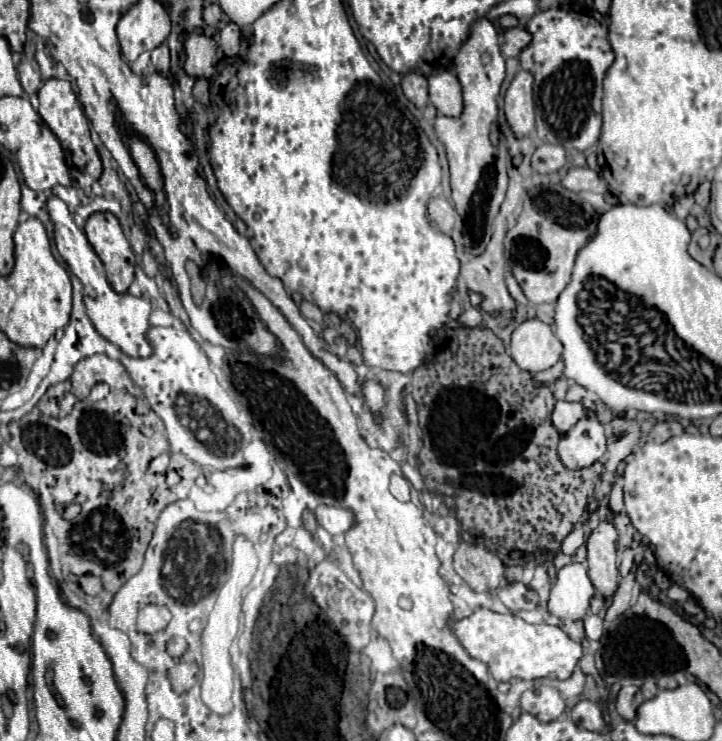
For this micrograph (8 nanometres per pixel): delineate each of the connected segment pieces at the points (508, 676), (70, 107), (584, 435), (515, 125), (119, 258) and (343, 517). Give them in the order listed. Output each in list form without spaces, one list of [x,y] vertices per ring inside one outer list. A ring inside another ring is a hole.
[[[481,608],[467,618],[451,618],[449,626],[469,656],[485,662],[497,682],[507,682],[513,678],[565,680],[573,674],[579,658],[583,656],[581,644],[573,642],[559,626],[527,624],[513,614],[499,614]]]
[[[47,80],[39,88],[37,96],[39,96],[39,110],[37,110],[39,116],[51,128],[51,132],[59,138],[73,180],[85,192],[85,196],[89,196],[91,184],[101,176],[101,160],[99,160],[99,154],[95,150],[93,142],[91,142],[89,124],[87,124],[87,118],[79,106],[77,96],[71,92],[71,86],[67,80]]]
[[[595,418],[579,420],[559,442],[559,458],[571,470],[581,470],[601,460],[607,450],[603,424]]]
[[[521,70],[505,92],[505,118],[515,138],[529,136],[535,130],[533,108],[533,76]]]
[[[111,212],[91,214],[85,224],[85,236],[101,258],[109,284],[119,294],[127,292],[135,274],[135,254],[121,230],[119,220]]]
[[[327,504],[317,506],[315,518],[317,518],[317,524],[323,526],[329,534],[345,534],[347,528],[351,528],[353,524],[351,512],[347,512],[345,508],[327,506]]]

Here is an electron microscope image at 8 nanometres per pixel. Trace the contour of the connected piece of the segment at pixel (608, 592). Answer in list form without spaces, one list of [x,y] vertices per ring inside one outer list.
[[[599,520],[597,528],[587,538],[587,562],[589,576],[599,594],[611,598],[619,584],[617,570],[617,530],[613,522]]]

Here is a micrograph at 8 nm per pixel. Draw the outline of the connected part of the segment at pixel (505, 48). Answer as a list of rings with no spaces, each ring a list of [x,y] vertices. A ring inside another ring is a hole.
[[[515,26],[515,28],[505,30],[503,38],[505,38],[505,42],[501,46],[503,56],[519,56],[519,52],[529,44],[531,34],[523,26]]]

